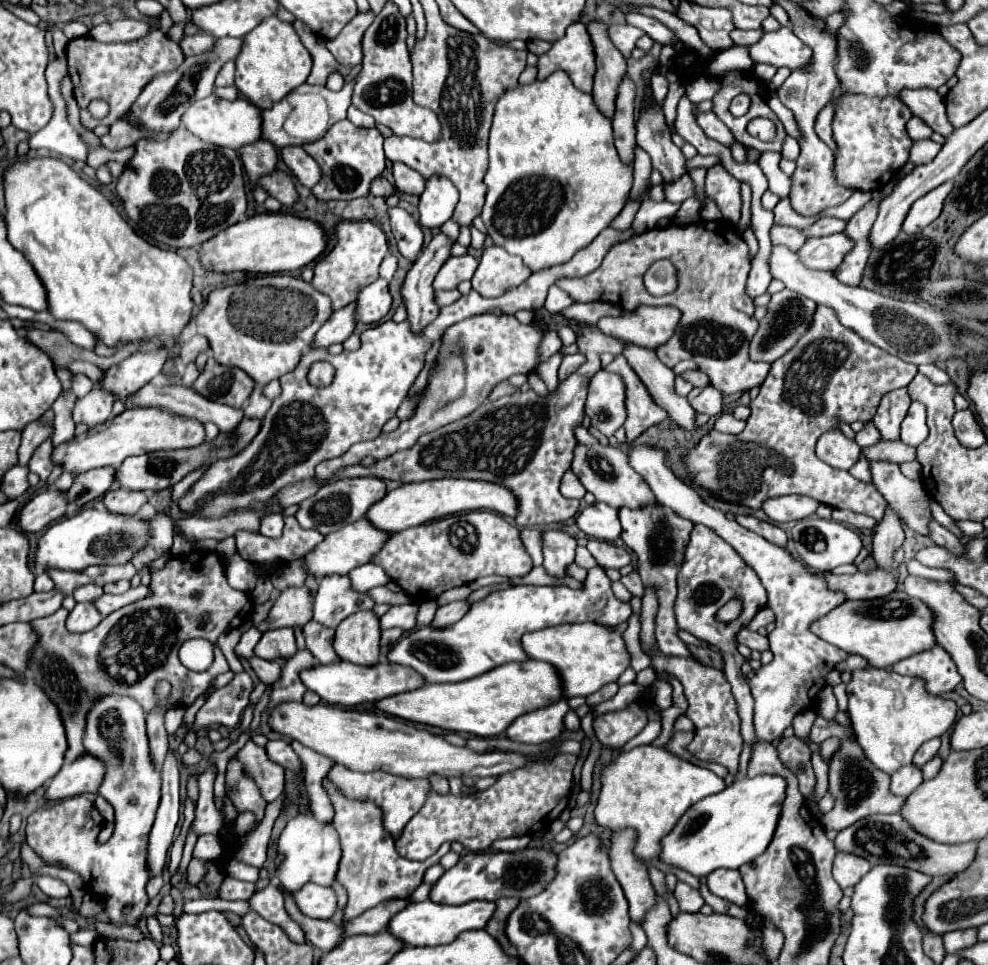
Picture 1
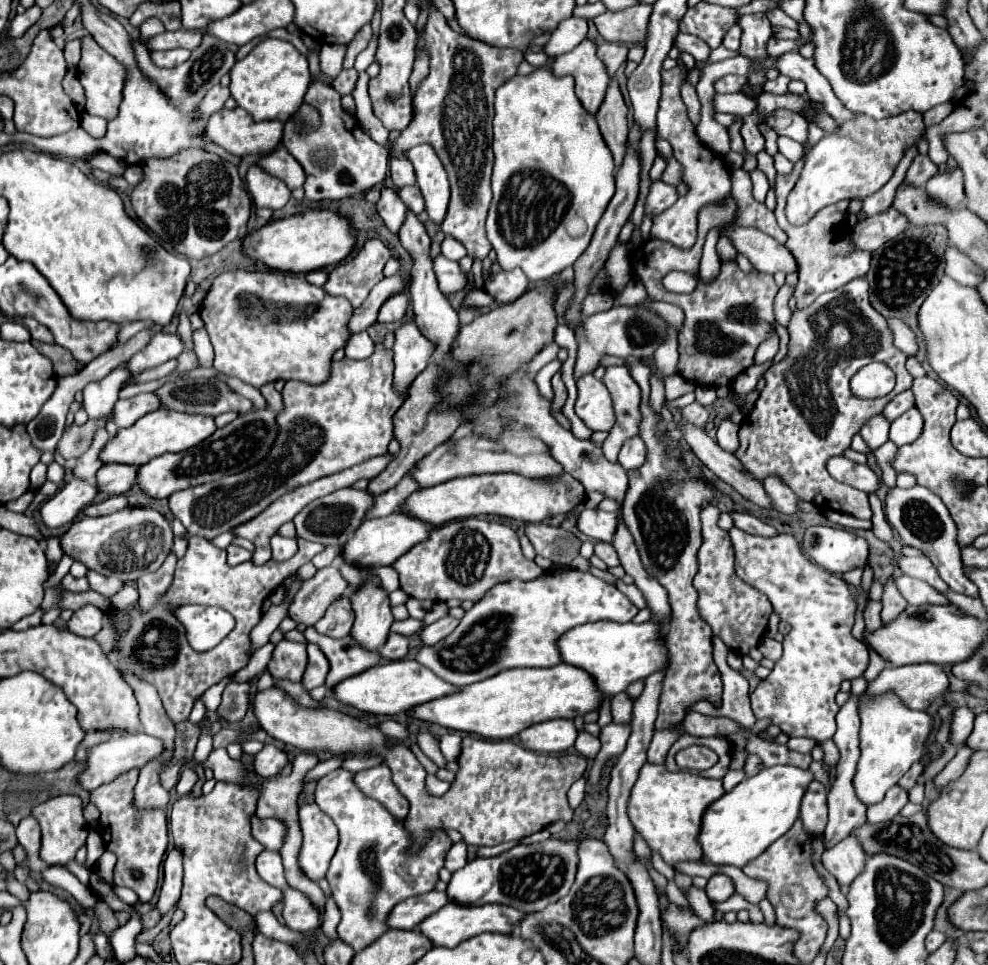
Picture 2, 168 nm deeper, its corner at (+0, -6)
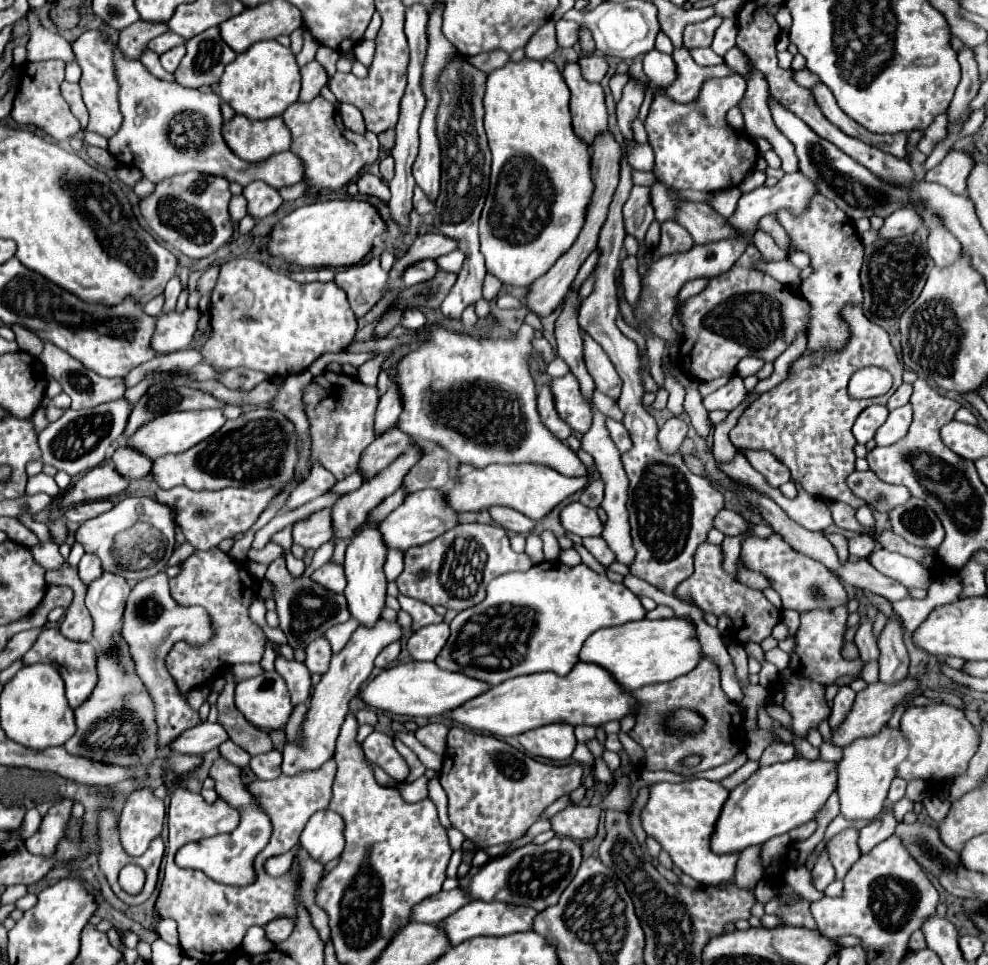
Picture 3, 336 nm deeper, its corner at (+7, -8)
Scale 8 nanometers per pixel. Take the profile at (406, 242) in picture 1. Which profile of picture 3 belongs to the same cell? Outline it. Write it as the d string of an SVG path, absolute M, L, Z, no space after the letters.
M361 173L359 179L357 179L357 187L359 187L359 193L361 195L375 195L377 199L381 201L389 201L389 187L383 179L375 177L373 173Z

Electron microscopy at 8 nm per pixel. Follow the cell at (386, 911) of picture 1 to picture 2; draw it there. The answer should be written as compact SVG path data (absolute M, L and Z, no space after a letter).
M438 891L410 897L410 899L398 903L390 911L386 925L388 925L388 929L414 929L422 919L426 919L426 915L432 915L446 903L448 903L448 897Z

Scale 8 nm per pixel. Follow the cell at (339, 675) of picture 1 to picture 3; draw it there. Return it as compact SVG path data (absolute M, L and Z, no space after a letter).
M411 661L411 663L395 665L391 669L381 671L373 681L369 681L361 689L361 697L363 697L365 703L373 705L375 709L391 711L391 713L397 713L397 715L435 717L435 715L445 715L451 709L461 707L463 703L479 697L487 689L491 689L489 683L473 679L465 673L441 669L437 663Z

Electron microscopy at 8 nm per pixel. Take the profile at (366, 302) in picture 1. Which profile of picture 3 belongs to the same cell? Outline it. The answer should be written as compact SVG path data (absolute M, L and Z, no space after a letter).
M419 309L407 311L407 313L403 315L403 321L401 321L401 325L407 327L407 329L411 329L411 331L417 331L417 329L425 327L425 323L427 323L427 317L425 317L425 313L419 311Z

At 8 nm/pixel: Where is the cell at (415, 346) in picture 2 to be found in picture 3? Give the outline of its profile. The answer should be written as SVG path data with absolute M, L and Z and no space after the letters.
M391 379L389 391L381 397L377 413L375 413L375 437L381 437L385 431L389 431L401 413L401 401L399 401L399 391L395 389L395 383Z

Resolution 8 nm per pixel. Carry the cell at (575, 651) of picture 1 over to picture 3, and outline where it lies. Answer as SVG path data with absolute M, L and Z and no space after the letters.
M681 617L657 621L641 619L619 627L599 629L589 637L589 641L583 645L579 653L581 661L605 667L625 691L633 691L651 683L673 681L675 677L693 671L701 657L703 653L695 633L695 625L689 619Z

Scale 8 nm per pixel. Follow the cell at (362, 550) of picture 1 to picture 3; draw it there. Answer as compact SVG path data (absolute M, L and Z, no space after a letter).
M423 489L423 491L415 491L409 493L409 497L405 499L403 505L399 505L393 513L387 515L387 519L381 521L379 529L383 533L383 539L387 543L389 549L399 547L399 549L409 549L415 545L423 545L439 535L443 535L445 531L453 529L459 523L457 513L447 505L447 497L443 489Z

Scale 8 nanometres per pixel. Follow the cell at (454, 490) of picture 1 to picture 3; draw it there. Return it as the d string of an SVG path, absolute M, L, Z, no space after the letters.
M519 463L519 465L489 465L483 469L473 469L467 475L455 477L455 487L447 493L449 505L457 513L483 511L491 505L507 505L529 519L537 521L545 517L555 505L573 495L587 485L587 477L567 477L555 469L539 463Z

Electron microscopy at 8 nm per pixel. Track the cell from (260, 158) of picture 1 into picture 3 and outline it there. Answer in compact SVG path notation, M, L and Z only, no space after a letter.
M255 181L255 183L247 185L243 189L243 197L247 199L247 213L253 219L263 219L263 217L275 213L283 203L279 191L263 181Z

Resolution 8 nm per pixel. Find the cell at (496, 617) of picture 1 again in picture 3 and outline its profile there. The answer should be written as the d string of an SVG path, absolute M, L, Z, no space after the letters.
M559 559L541 561L529 571L513 571L497 577L487 587L485 601L457 613L451 621L451 637L435 663L443 669L455 669L467 673L469 677L491 681L491 685L499 685L507 679L539 671L567 675L579 661L579 651L591 633L603 627L639 621L645 617L645 613L647 611L643 609L639 597L633 595L623 583L609 581L605 575L595 573L585 563L567 567Z

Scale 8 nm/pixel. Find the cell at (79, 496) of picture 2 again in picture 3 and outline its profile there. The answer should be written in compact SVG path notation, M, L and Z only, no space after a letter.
M103 463L89 473L85 473L77 485L73 485L67 495L61 499L63 507L71 507L75 503L83 501L95 501L95 499L109 499L113 495L119 495L127 489L131 479L123 477L113 465Z

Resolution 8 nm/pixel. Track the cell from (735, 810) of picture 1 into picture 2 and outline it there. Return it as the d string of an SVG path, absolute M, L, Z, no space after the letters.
M776 765L766 767L758 775L738 783L730 793L724 793L706 809L702 817L702 827L698 833L702 861L712 865L734 865L742 869L760 857L792 827L800 813L802 795L812 779L814 777L810 771L792 765Z

